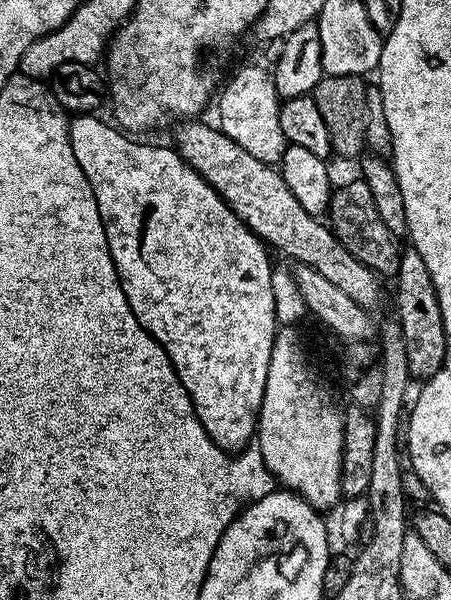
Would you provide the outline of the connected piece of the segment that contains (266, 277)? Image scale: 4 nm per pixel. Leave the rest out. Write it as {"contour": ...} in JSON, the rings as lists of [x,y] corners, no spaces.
{"contour":[[[78,114],[69,121],[72,154],[76,154],[76,162],[80,162],[80,170],[88,178],[92,186],[92,194],[96,194],[96,206],[100,210],[100,218],[104,222],[104,230],[108,238],[108,250],[112,262],[118,271],[124,294],[128,298],[128,306],[132,306],[132,314],[148,330],[152,338],[158,336],[274,336],[279,327],[278,316],[274,313],[274,295],[272,294],[271,253],[262,239],[249,228],[236,213],[216,194],[216,190],[173,147],[157,148],[154,144],[141,144],[141,139],[119,130],[113,123],[105,124],[98,114]]]}

